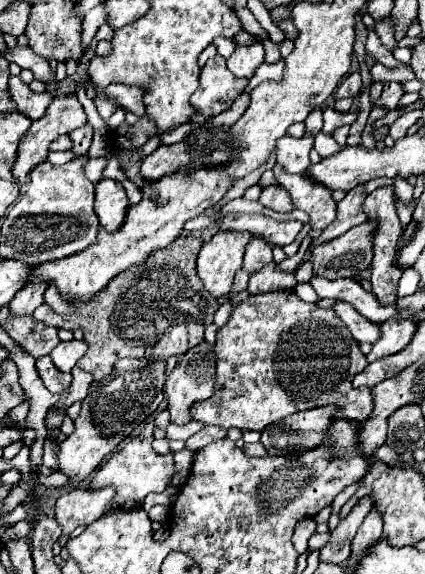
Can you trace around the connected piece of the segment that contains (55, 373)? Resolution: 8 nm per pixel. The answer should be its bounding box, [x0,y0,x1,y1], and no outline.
[36,356,72,394]

